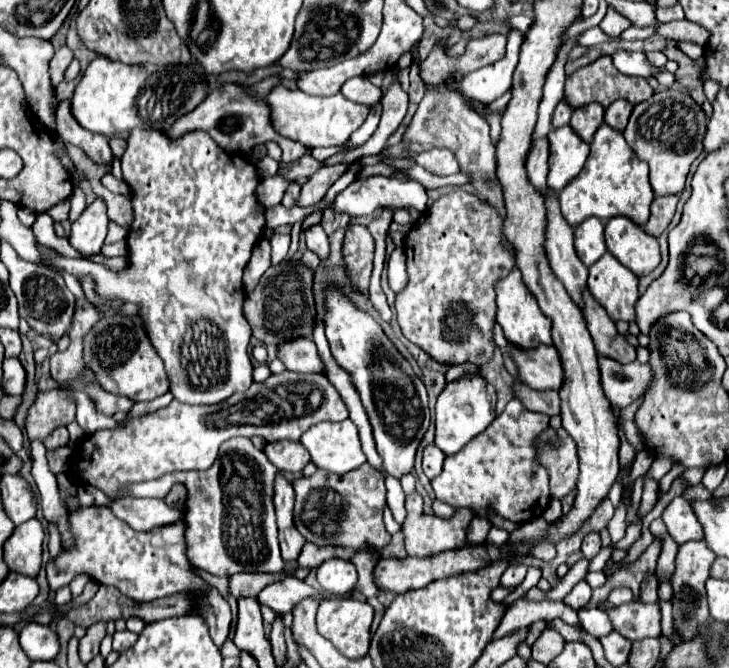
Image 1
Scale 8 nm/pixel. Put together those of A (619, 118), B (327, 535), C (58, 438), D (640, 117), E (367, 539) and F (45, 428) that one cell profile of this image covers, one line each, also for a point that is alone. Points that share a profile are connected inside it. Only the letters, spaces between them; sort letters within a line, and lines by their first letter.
A
B E
C
D
F

